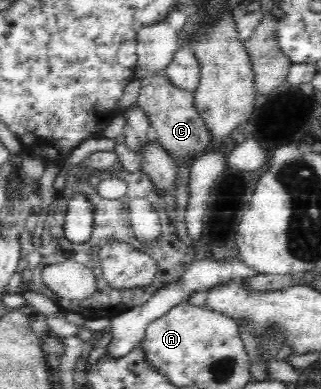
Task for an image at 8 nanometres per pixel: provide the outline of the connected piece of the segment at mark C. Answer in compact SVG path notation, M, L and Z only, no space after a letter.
M164 72L143 76L139 92L135 104L143 109L151 127L155 128L157 142L173 159L174 156L185 158L186 155L195 155L196 158L211 147L212 137L205 120L195 108L193 92L173 85Z

